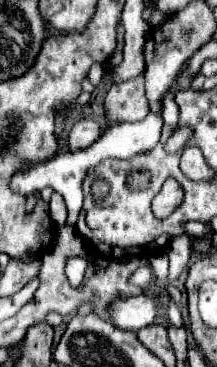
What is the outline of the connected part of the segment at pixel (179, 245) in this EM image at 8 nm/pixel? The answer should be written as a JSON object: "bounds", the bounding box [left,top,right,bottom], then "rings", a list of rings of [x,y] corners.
{"bounds":[165,236,190,280],"rings":[[[180,236],[171,240],[165,249],[169,259],[169,276],[168,280],[176,280],[180,276],[180,272],[184,270],[184,266],[190,260],[190,238],[188,236]]]}

